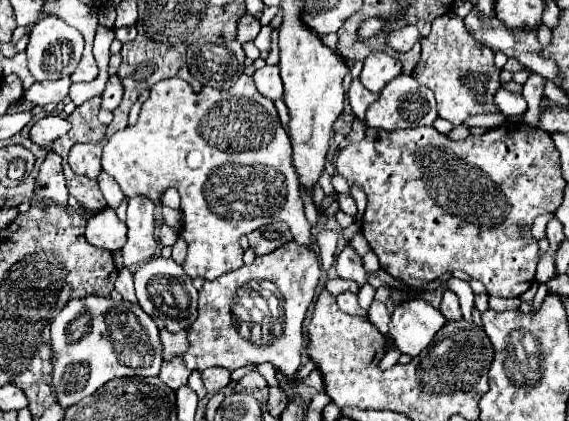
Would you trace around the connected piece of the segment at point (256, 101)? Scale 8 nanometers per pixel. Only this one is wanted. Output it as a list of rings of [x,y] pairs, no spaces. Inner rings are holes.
[[[240,75],[238,83],[228,89],[228,91],[218,91],[214,87],[204,87],[200,93],[194,93],[190,83],[180,79],[180,77],[172,77],[172,79],[164,79],[164,81],[158,81],[152,85],[150,89],[150,97],[142,103],[142,111],[140,111],[140,117],[138,117],[138,123],[134,127],[126,127],[118,133],[114,133],[108,143],[104,145],[104,155],[102,155],[102,169],[112,175],[118,185],[122,187],[124,195],[130,197],[130,195],[146,195],[150,199],[156,199],[166,187],[176,187],[182,197],[182,213],[184,213],[184,227],[180,231],[180,237],[186,239],[188,243],[188,257],[184,261],[184,269],[186,273],[194,279],[194,277],[204,277],[208,281],[224,275],[224,273],[230,273],[230,271],[236,271],[240,269],[244,263],[242,263],[242,255],[244,255],[244,249],[240,247],[240,235],[248,235],[250,231],[262,227],[262,225],[268,225],[268,223],[276,223],[276,221],[286,221],[292,235],[294,235],[294,241],[298,243],[304,243],[304,245],[312,245],[312,237],[310,237],[310,223],[304,215],[304,203],[302,203],[302,197],[300,197],[300,177],[294,169],[294,163],[292,163],[292,145],[290,145],[290,137],[288,137],[288,131],[282,127],[280,119],[278,119],[278,113],[276,113],[276,107],[274,107],[274,101],[264,97],[256,85],[254,85],[254,79],[248,77],[248,75]]]

